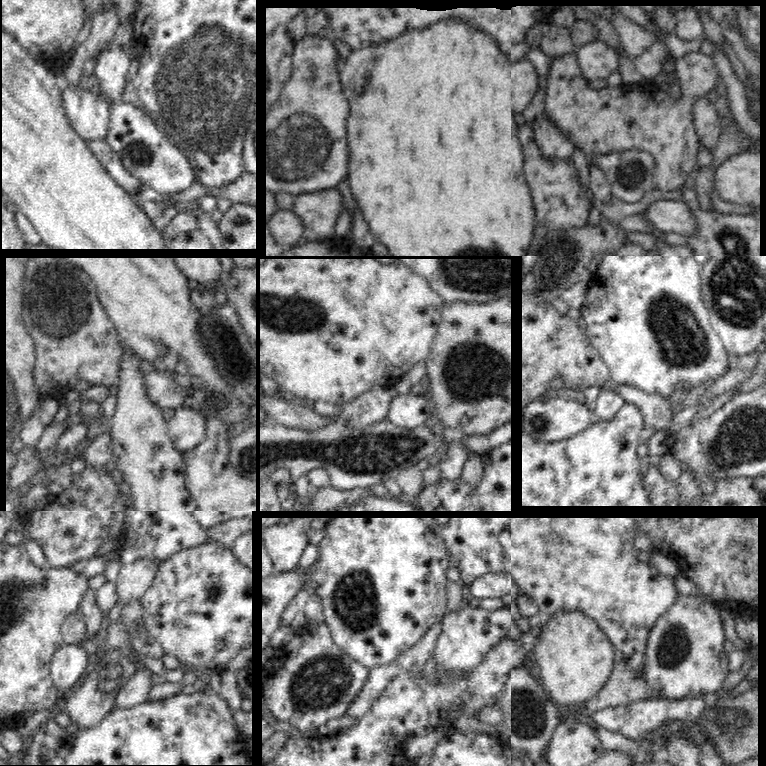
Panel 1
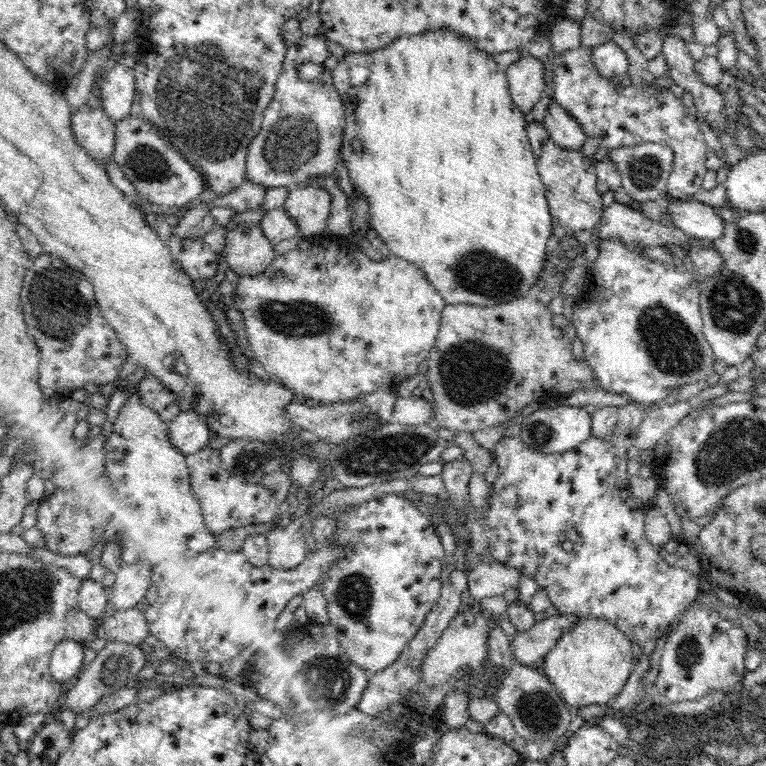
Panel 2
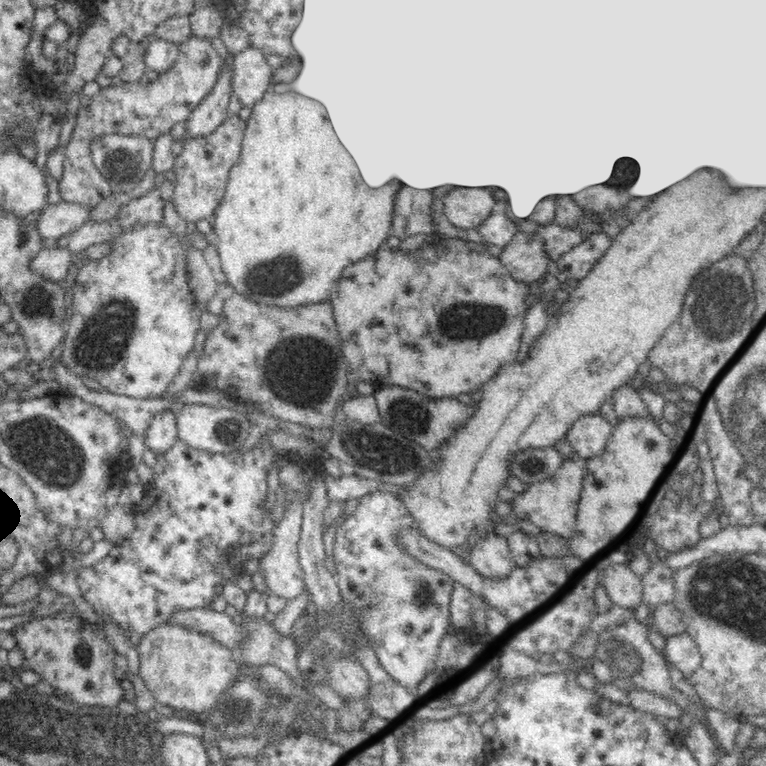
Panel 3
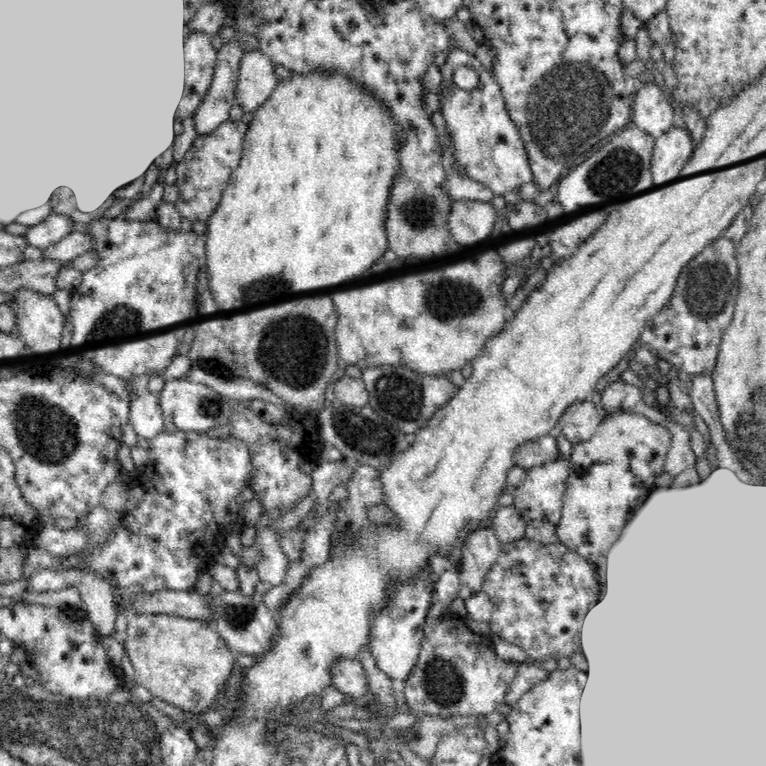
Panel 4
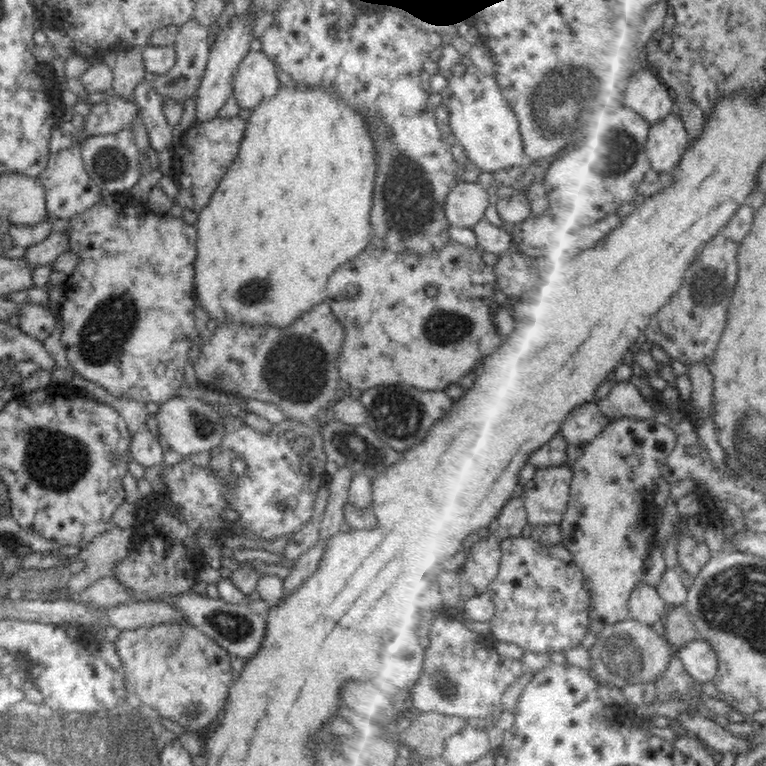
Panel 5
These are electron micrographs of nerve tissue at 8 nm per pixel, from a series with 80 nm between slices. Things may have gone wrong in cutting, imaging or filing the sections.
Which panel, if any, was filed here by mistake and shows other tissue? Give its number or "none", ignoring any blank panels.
none

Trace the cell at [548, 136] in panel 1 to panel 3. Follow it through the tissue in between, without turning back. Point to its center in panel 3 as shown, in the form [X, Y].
[213, 111]

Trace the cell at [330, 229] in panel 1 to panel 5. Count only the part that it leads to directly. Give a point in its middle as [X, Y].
[465, 206]

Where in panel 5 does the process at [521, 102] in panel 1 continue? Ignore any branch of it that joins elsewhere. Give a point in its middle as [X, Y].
[256, 82]

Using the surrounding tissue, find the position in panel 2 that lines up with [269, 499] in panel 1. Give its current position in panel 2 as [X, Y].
[269, 501]

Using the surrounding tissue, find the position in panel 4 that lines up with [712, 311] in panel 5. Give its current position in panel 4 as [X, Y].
[709, 312]

